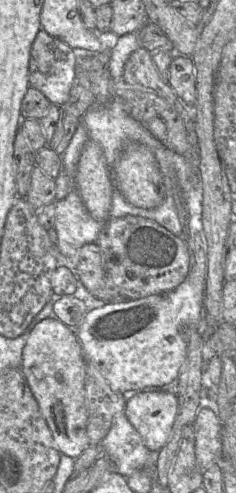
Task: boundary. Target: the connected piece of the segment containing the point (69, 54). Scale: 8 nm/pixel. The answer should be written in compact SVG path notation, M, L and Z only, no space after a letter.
M40 29L30 51L29 86L38 89L52 105L62 106L69 99L75 75L76 57L73 50L62 40L47 34L43 29Z

